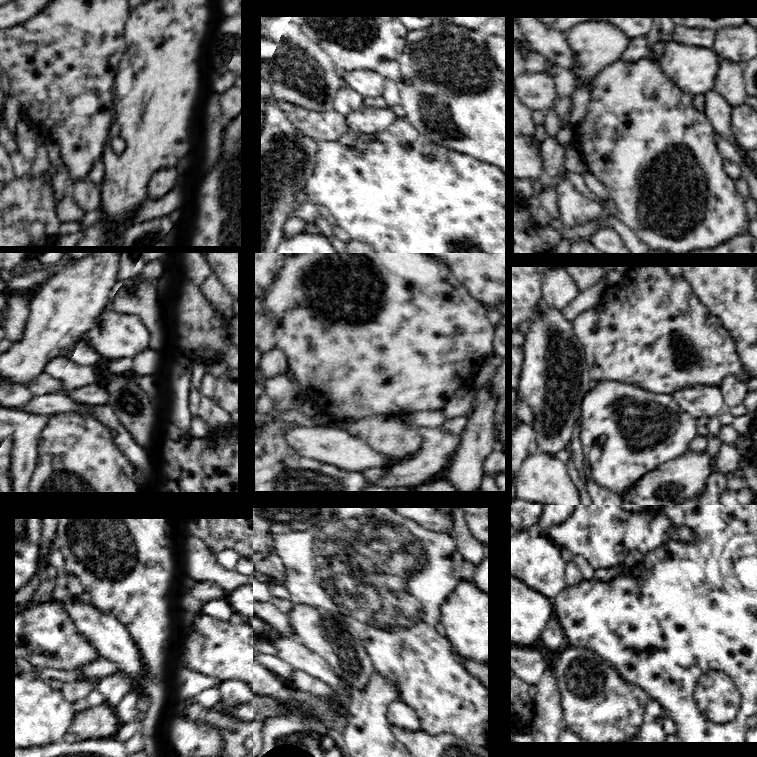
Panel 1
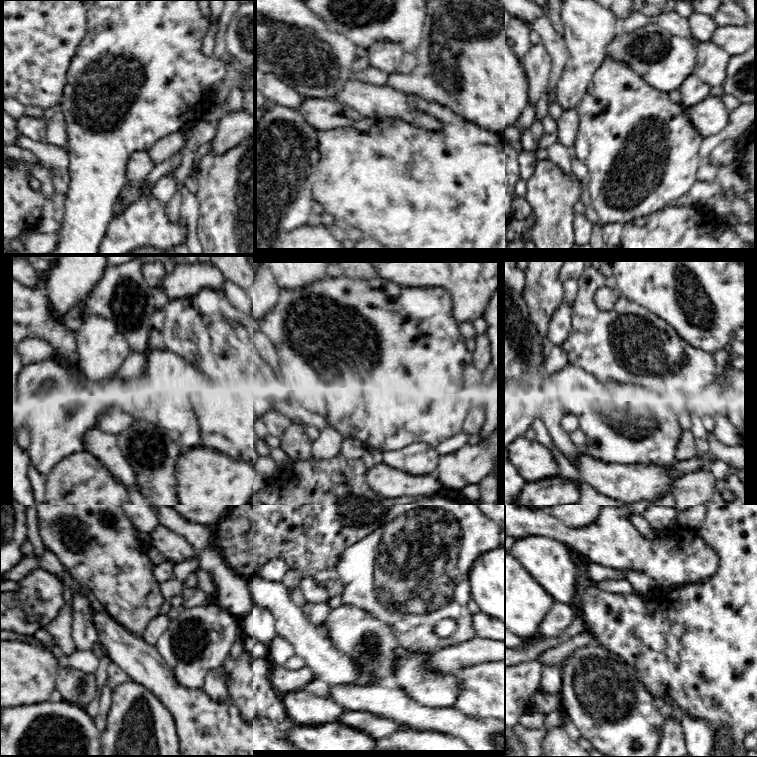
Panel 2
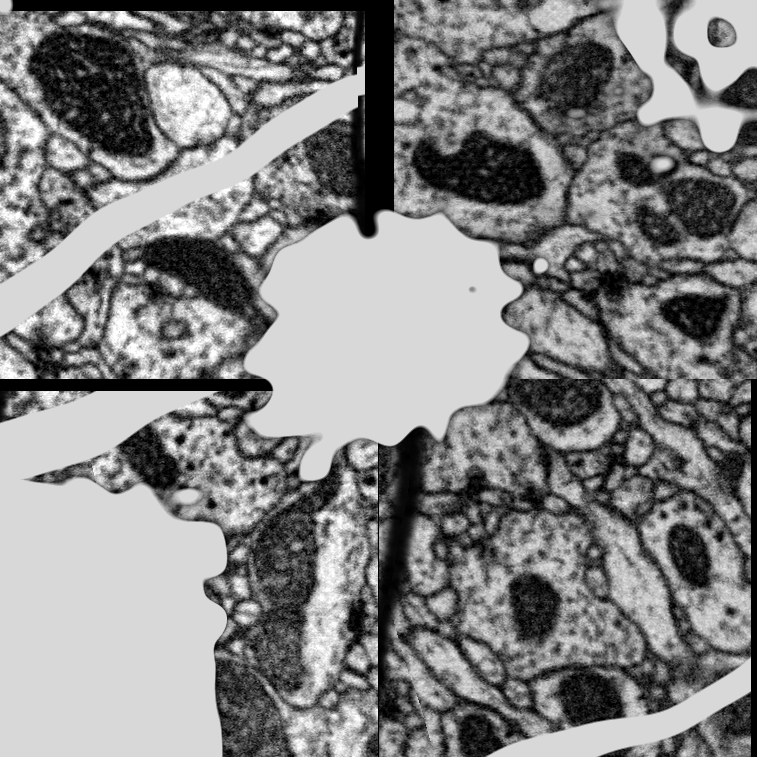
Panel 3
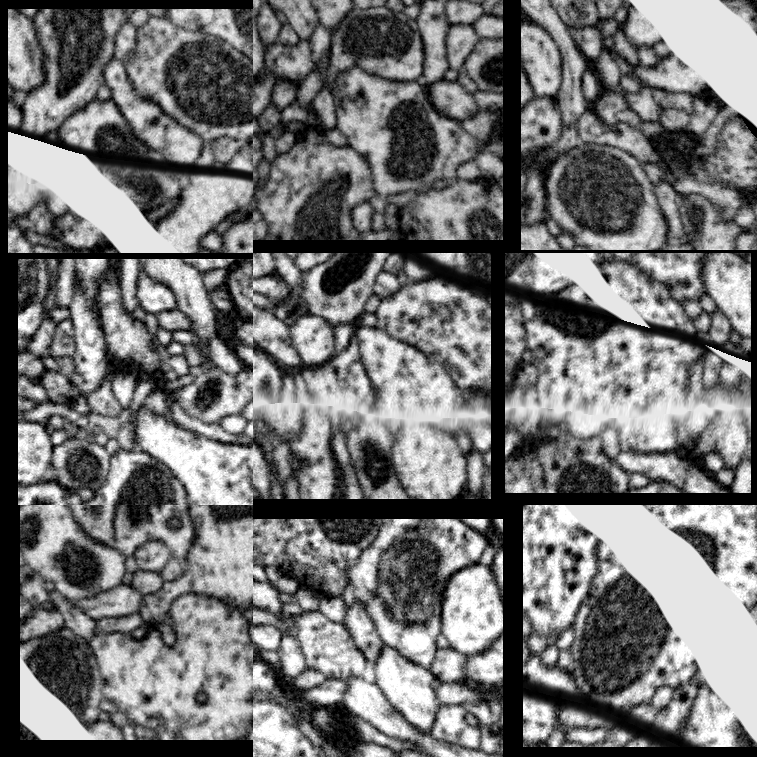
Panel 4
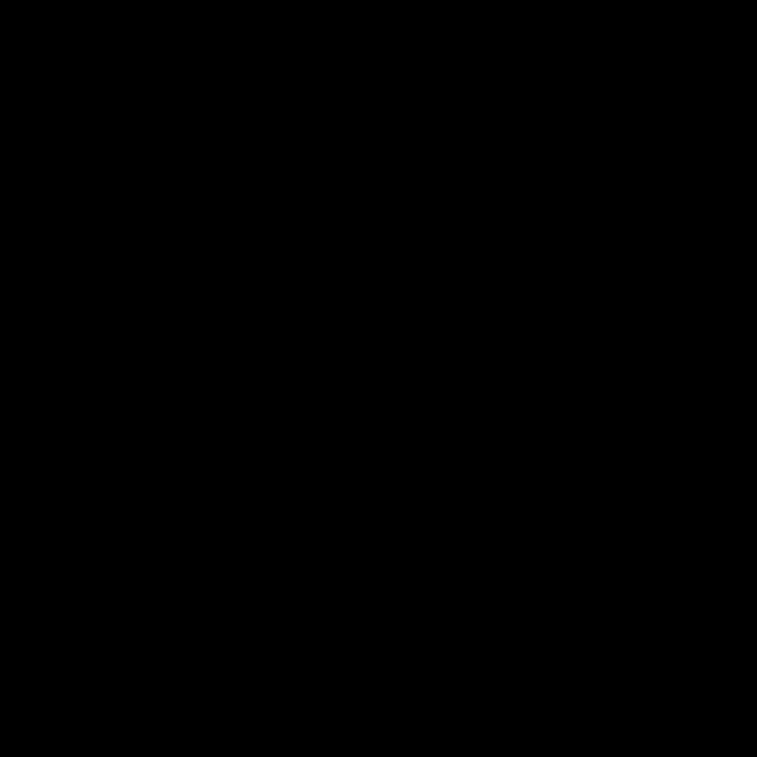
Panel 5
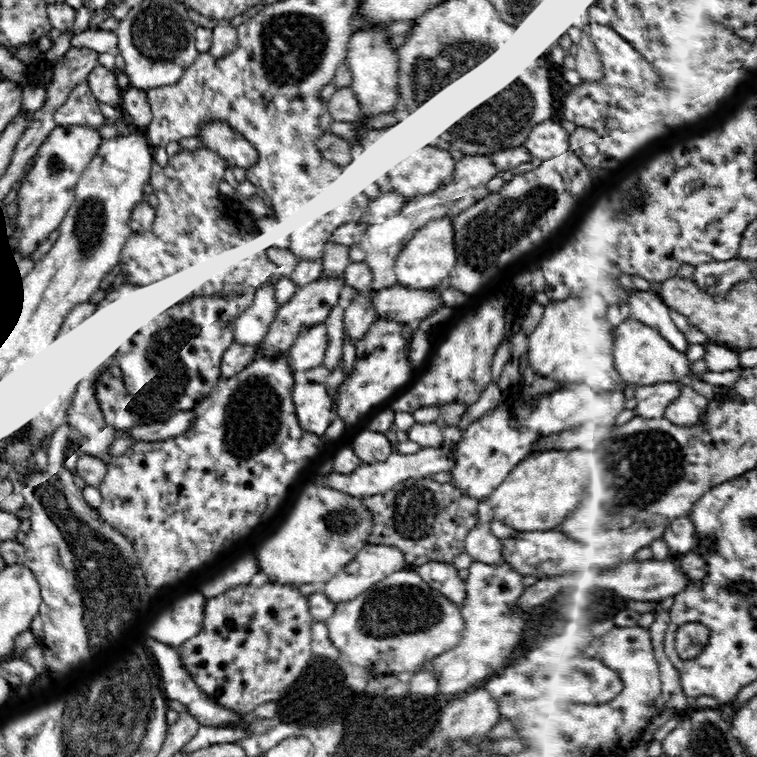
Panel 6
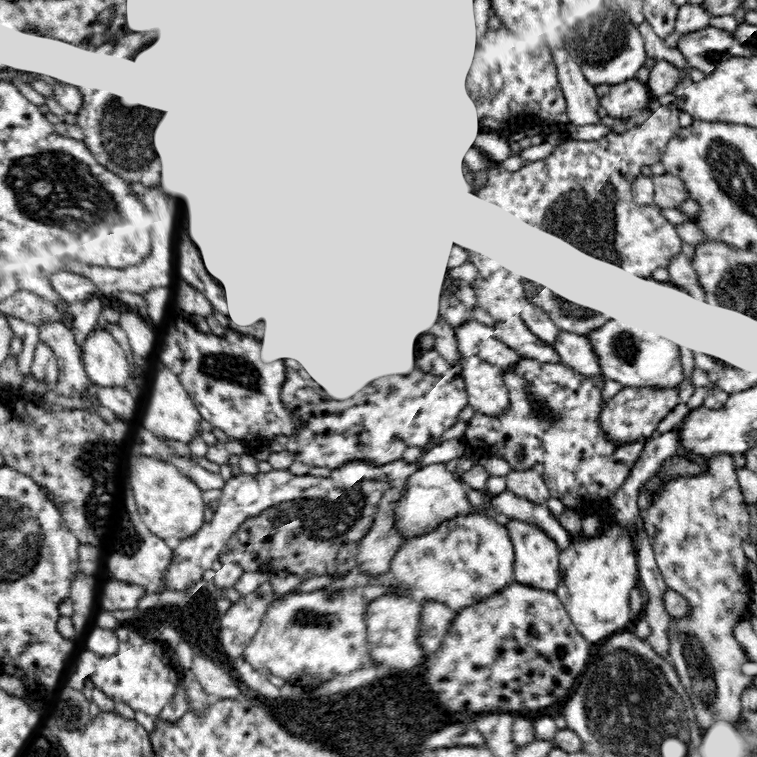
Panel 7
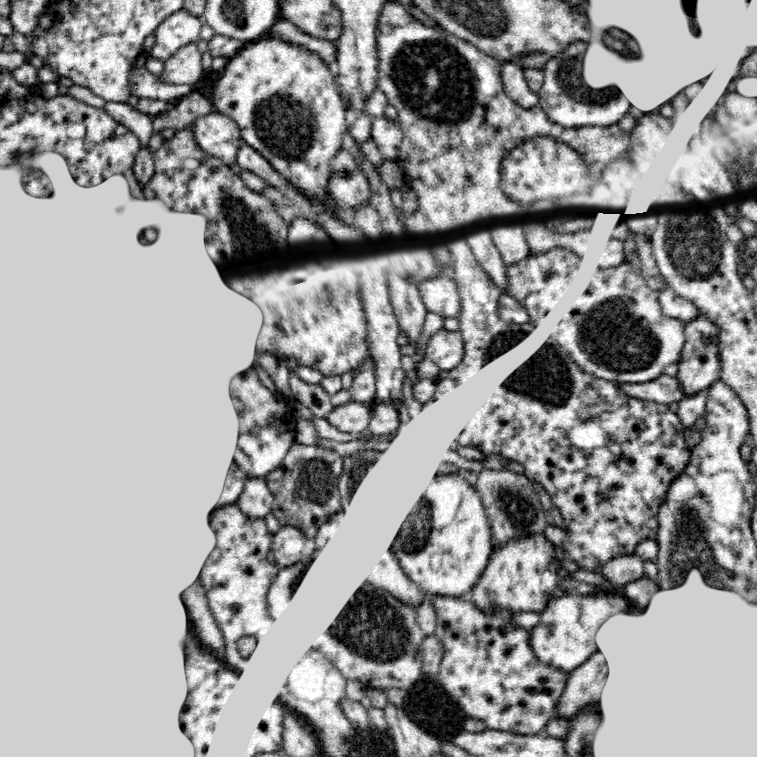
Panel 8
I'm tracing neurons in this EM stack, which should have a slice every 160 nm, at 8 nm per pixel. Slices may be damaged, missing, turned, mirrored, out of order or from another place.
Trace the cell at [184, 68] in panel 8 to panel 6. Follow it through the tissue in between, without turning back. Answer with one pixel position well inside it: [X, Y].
[588, 66]

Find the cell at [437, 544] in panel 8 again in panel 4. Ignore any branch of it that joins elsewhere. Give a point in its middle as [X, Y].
[473, 613]

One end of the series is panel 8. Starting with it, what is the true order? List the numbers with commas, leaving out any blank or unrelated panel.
8, 6, 3, 7, 4, 2, 1

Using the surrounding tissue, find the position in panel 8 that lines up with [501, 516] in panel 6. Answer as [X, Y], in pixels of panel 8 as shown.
[231, 487]

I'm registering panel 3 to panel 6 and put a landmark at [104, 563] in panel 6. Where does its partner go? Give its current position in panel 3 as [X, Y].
[289, 536]

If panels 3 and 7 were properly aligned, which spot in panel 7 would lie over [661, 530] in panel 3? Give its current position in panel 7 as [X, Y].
[697, 134]

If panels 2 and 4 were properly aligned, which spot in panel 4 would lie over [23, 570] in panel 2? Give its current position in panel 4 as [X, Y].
[31, 334]

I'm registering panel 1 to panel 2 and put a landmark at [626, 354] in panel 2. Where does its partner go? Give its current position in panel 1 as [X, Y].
[683, 360]

